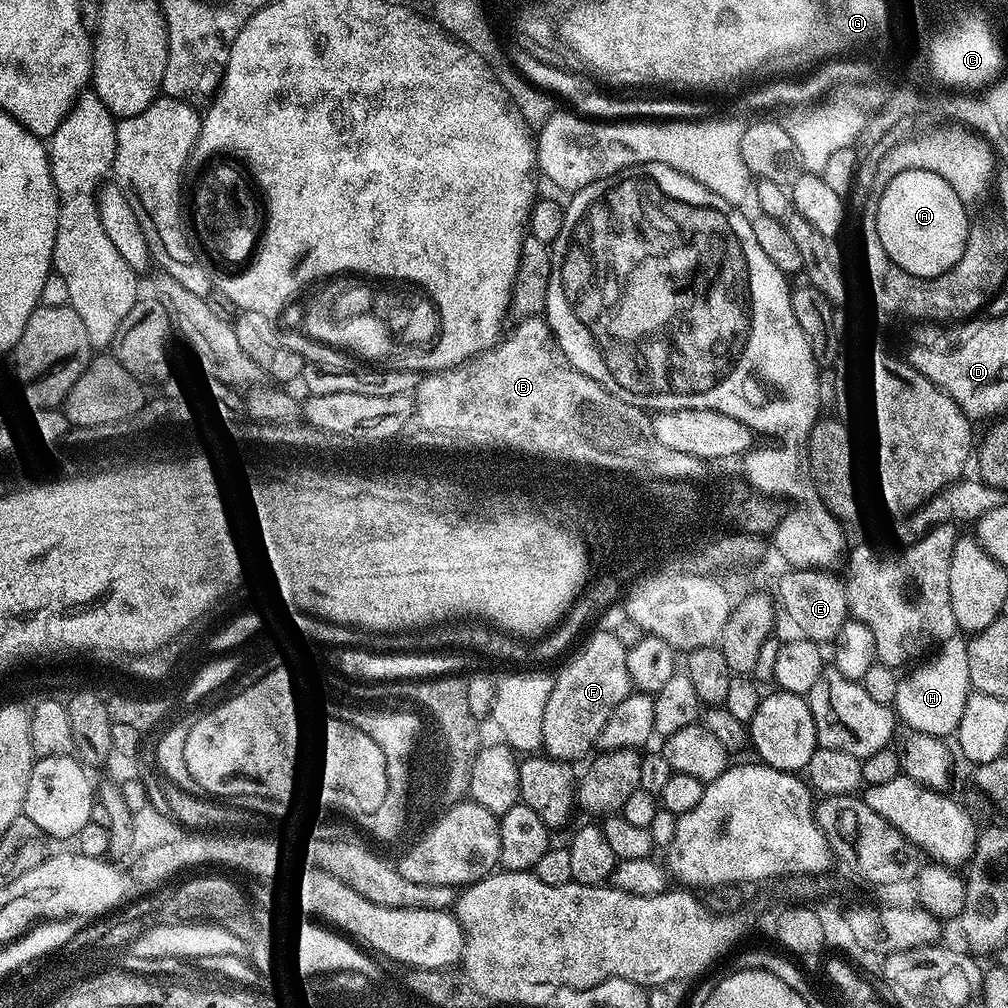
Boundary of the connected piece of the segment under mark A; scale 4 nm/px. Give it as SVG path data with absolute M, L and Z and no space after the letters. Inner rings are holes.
M926 169L904 170L894 178L889 179L885 193L878 205L877 230L882 240L882 247L889 256L891 263L912 275L930 279L931 276L950 270L966 250L970 220L966 202L958 198L945 178Z

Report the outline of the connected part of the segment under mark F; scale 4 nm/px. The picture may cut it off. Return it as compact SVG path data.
M615 631L596 632L577 652L576 650L577 648L564 660L569 659L561 666L560 673L555 673L552 693L546 702L546 714L542 720L542 748L553 760L577 762L576 760L582 759L592 747L595 749L602 734L602 726L606 726L608 719L616 712L618 702L622 702L622 698L634 691L630 670L626 668L628 650L622 646L622 642L618 642Z

